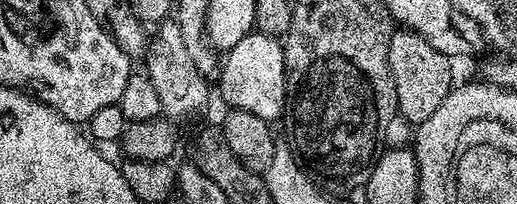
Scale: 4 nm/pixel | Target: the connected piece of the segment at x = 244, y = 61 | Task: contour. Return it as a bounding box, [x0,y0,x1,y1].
[219,30,288,122]

